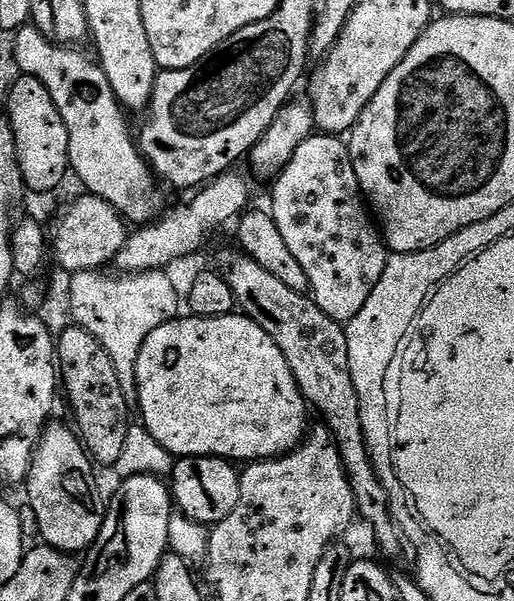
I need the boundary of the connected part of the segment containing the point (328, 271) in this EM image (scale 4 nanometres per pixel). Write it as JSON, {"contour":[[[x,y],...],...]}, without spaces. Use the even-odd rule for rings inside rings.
{"contour":[[[323,132],[313,133],[299,146],[298,152],[294,152],[290,164],[286,164],[282,173],[276,175],[274,185],[270,213],[274,224],[278,224],[278,232],[282,232],[282,240],[286,240],[291,254],[298,264],[302,264],[302,272],[306,272],[312,301],[335,322],[346,324],[354,320],[354,316],[362,312],[362,304],[370,300],[374,284],[382,280],[390,251],[384,245],[382,231],[374,221],[364,195],[360,193],[348,142]]]}

